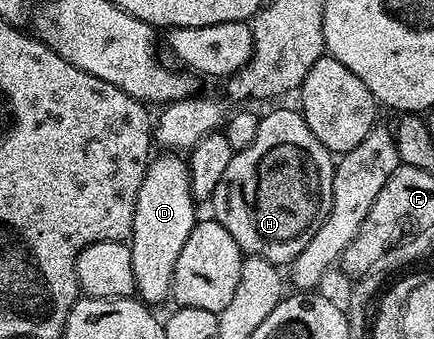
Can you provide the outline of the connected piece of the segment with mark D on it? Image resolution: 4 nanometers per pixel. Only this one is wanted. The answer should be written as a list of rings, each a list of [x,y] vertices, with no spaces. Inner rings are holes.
[[[179,153],[159,154],[147,164],[147,172],[137,193],[129,236],[135,290],[138,298],[148,305],[156,305],[171,295],[175,262],[177,257],[181,257],[181,249],[185,241],[189,241],[189,233],[197,222],[197,200],[191,196],[186,158]]]

